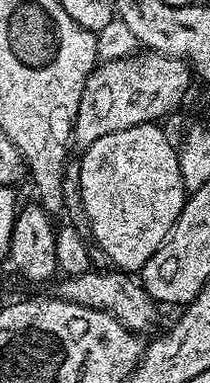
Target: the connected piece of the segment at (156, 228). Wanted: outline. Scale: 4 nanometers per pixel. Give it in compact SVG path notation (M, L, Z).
M156 122L140 123L131 129L107 133L90 147L84 148L81 169L81 196L91 221L92 242L107 253L110 264L126 273L140 272L141 266L163 245L169 230L175 225L187 198L185 175L181 172L183 159L178 148L173 147L165 131Z

